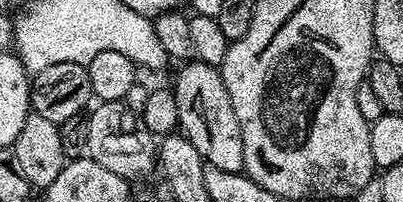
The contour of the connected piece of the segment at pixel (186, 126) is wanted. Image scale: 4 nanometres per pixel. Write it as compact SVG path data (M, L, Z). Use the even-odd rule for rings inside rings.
M195 58L184 63L179 77L173 83L176 96L177 110L179 111L178 127L189 142L193 144L203 156L206 163L217 166L217 170L226 172L243 172L243 143L241 142L241 126L237 122L237 114L233 114L233 102L229 102L229 90L225 90L223 73L214 64L205 64Z

